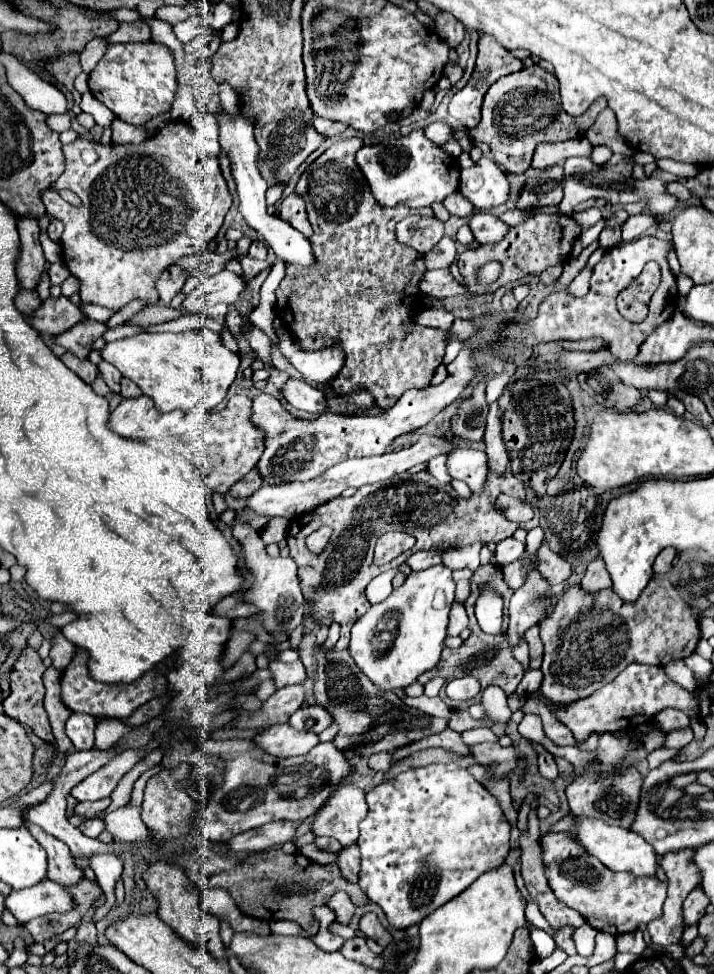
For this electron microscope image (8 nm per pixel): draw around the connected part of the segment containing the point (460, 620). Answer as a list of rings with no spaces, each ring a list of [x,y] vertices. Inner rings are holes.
[[[453,603],[453,608],[449,612],[449,628],[447,636],[459,636],[463,628],[467,628],[469,619],[463,604]]]

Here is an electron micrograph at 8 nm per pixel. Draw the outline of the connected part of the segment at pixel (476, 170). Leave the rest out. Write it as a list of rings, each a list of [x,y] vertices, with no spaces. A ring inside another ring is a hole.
[[[483,156],[475,166],[461,170],[459,192],[475,208],[487,212],[509,200],[509,182],[497,164]]]

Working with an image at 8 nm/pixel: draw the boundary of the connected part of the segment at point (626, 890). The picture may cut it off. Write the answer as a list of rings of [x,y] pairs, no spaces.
[[[567,832],[545,834],[541,838],[541,846],[545,874],[551,890],[561,902],[577,910],[587,920],[589,926],[619,936],[625,932],[635,932],[643,924],[649,924],[663,916],[667,886],[655,876],[647,880],[631,876],[627,872],[609,870],[595,856],[587,854],[587,850],[575,840],[575,836]]]

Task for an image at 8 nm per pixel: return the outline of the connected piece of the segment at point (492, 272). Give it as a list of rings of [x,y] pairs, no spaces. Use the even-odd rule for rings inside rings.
[[[489,262],[489,264],[483,264],[483,268],[479,268],[477,270],[477,284],[481,284],[481,286],[489,286],[489,284],[493,284],[493,282],[497,282],[497,278],[501,276],[501,264],[497,264],[497,262]]]

